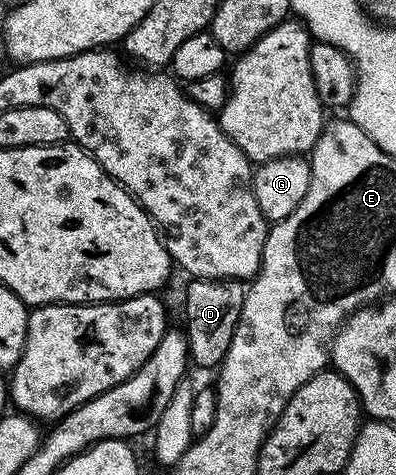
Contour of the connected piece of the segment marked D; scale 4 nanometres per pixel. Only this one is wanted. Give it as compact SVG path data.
M200 278L189 284L191 286L186 290L186 326L184 325L186 343L190 348L189 361L193 365L195 362L202 370L213 371L221 367L228 352L228 344L232 344L232 336L236 332L244 304L246 286L238 280L216 278Z

